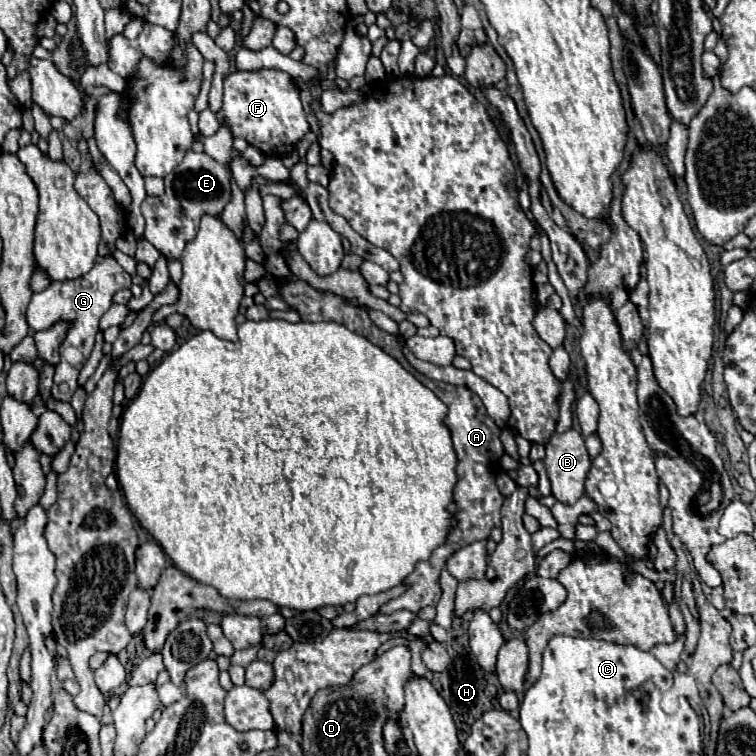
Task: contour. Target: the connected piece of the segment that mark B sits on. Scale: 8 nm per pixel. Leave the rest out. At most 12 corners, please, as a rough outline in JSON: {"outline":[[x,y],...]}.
{"outline":[[568,429],[546,443],[544,465],[556,501],[584,495],[590,455]]}

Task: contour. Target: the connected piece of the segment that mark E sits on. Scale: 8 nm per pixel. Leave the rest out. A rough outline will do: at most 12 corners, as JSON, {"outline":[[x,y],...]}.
{"outline":[[188,151],[146,197],[148,239],[180,261],[204,215],[232,197],[230,171]]}

